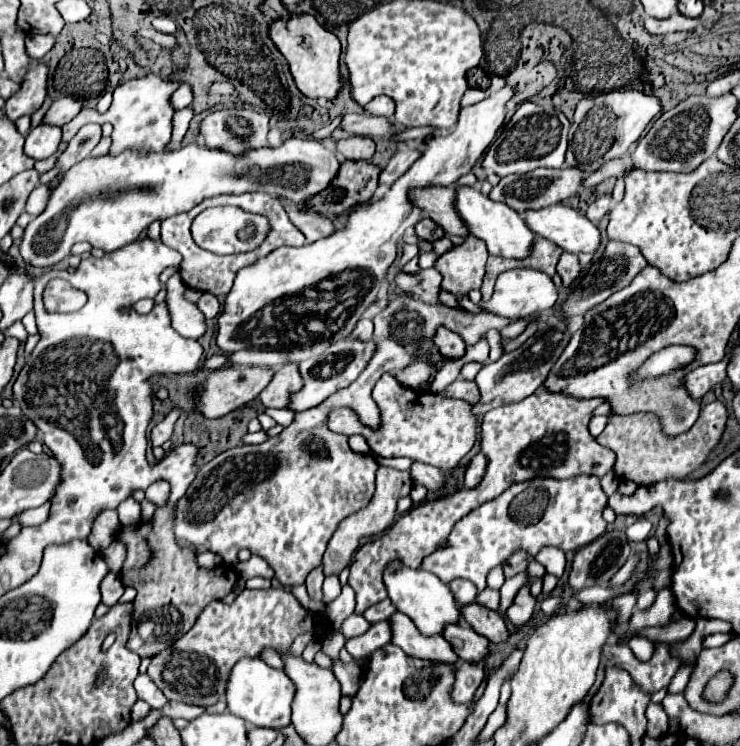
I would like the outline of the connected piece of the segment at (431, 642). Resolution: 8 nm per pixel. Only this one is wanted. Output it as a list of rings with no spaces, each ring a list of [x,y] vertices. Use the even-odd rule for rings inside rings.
[[[394,612],[388,622],[392,630],[392,644],[400,646],[408,656],[458,664],[458,656],[442,636],[424,636],[402,612]]]

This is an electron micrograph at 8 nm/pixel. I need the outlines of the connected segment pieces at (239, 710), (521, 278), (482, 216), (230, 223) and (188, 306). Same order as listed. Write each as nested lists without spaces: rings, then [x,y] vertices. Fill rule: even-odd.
[[[242,658],[232,666],[226,684],[226,696],[230,712],[248,722],[250,726],[282,728],[290,724],[290,704],[294,698],[294,684],[284,674],[284,670],[270,668],[260,658]]]
[[[514,268],[514,270],[502,272],[498,276],[496,292],[492,294],[492,298],[488,302],[478,302],[478,306],[490,314],[518,320],[518,318],[554,308],[556,300],[558,300],[558,292],[556,292],[556,286],[548,274],[534,270],[534,268]]]
[[[456,186],[454,208],[456,208],[458,216],[462,218],[462,222],[466,224],[468,234],[486,242],[488,254],[504,256],[504,258],[524,258],[526,254],[530,254],[534,234],[528,230],[522,216],[516,210],[512,210],[510,206],[490,200],[476,186]]]
[[[224,206],[224,208],[208,208],[204,212],[200,212],[194,222],[192,222],[192,236],[194,236],[194,242],[200,246],[200,248],[206,248],[214,254],[238,254],[238,252],[248,252],[248,250],[254,250],[258,248],[264,238],[270,234],[270,224],[268,224],[268,218],[266,216],[260,216],[260,214],[250,214],[250,212],[244,212],[242,208],[234,208],[234,206]],[[246,222],[254,222],[256,224],[256,236],[248,242],[242,242],[238,240],[236,232],[242,230],[246,226]]]
[[[176,272],[166,282],[166,306],[168,306],[170,320],[172,320],[172,328],[182,336],[196,340],[206,330],[204,316],[196,308],[196,304],[192,304],[190,300],[184,298],[184,292],[186,292],[186,284],[184,284],[180,272]]]

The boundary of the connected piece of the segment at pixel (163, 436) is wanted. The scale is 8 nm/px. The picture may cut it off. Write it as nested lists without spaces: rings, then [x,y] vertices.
[[[180,408],[172,410],[172,412],[170,412],[158,426],[152,428],[152,432],[150,432],[150,440],[152,440],[152,446],[154,446],[154,448],[158,448],[158,446],[162,446],[164,442],[170,440],[172,430],[174,430],[174,422],[178,420],[178,416],[180,416]]]

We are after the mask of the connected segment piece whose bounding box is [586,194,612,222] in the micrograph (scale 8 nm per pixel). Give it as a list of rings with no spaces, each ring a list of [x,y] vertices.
[[[602,196],[602,198],[598,198],[594,204],[590,204],[590,208],[588,208],[588,212],[586,212],[586,216],[588,216],[588,220],[590,222],[598,222],[602,216],[606,216],[608,212],[610,212],[610,208],[608,208],[608,202],[612,200],[612,196]]]

